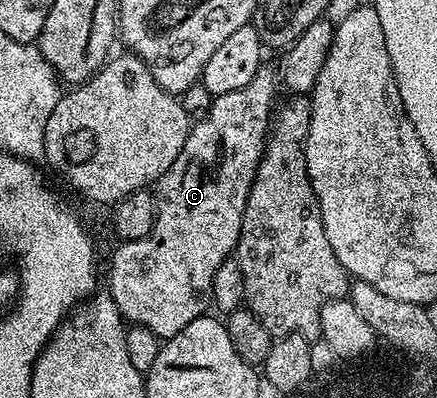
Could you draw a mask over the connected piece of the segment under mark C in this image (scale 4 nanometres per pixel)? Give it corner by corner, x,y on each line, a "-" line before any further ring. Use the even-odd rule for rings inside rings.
262,68
257,71
256,76
251,80
251,84
243,84
243,88
235,88
235,92
227,92
226,94
216,95
210,101
209,108
203,114
202,122
190,129
186,142
183,144
182,151
179,152
178,158
174,160
170,168
155,183
155,201
157,204
157,215
155,216
155,224
153,230
145,238
140,238
134,242
122,241
121,247
113,254
113,259
109,262
109,286
107,292
115,300
115,304
119,308
121,317
126,323
133,326
142,326
147,328
151,333
157,335
158,339
164,340
174,338
179,332
183,332
183,328
187,328
187,324
191,324
191,320
202,317
206,313
205,309
210,309
211,299
213,296
213,277
215,276
215,268
219,268
219,264
223,264
226,258
230,257
237,249
237,241
239,240
239,232
243,224
243,208
247,204
247,196
251,192
251,184
255,180
255,172
261,163
261,157
265,151
265,140
269,133
271,125
271,115
274,113
275,105
273,101
277,98
277,78
268,68

